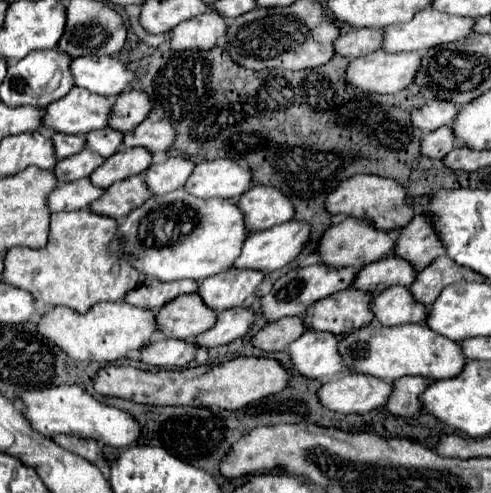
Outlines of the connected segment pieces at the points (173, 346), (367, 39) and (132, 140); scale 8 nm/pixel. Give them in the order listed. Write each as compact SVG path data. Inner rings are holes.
M157 340L139 350L139 362L159 368L183 368L193 360L197 346L187 340Z
M359 28L359 30L351 30L347 34L341 34L333 44L335 44L335 54L353 60L357 56L363 56L367 52L375 52L379 50L381 44L381 30L375 28Z
M145 118L139 126L135 126L131 132L127 132L123 136L121 148L135 148L135 146L143 146L149 152L167 152L173 140L173 132L171 132L171 124L167 124L167 120L149 120Z

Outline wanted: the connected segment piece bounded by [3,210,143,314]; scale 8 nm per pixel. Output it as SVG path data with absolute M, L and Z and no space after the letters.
M89 210L51 214L49 242L45 248L11 248L3 256L3 282L25 290L37 302L65 306L77 314L87 312L97 302L123 300L125 292L139 286L143 276L125 260L107 256L107 244L115 236L115 220Z

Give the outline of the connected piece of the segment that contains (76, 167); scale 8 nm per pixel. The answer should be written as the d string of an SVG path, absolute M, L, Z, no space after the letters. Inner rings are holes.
M83 150L83 152L77 152L75 156L67 156L59 160L53 168L53 174L57 182L71 182L71 180L87 178L99 164L103 164L103 158L99 154Z

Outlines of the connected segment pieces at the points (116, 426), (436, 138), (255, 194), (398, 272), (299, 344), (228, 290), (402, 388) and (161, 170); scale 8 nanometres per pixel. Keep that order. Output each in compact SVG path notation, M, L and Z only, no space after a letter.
M61 384L43 390L25 390L19 394L19 400L25 404L23 416L27 418L29 426L47 438L53 438L55 434L73 434L81 438L99 440L113 448L129 446L139 438L139 424L129 414L97 402L79 386Z
M449 126L437 128L421 138L421 156L431 160L441 160L455 146L455 136Z
M253 186L237 200L237 206L243 212L247 232L267 230L293 218L291 202L277 188Z
M389 256L389 258L371 262L365 268L361 268L355 274L351 288L377 294L395 284L409 286L411 280L415 280L415 270L411 268L411 264L407 264L405 260L399 260L395 256Z
M305 332L287 346L291 368L309 378L325 384L339 374L339 336L329 332Z
M229 270L225 274L209 276L199 284L197 294L213 312L241 306L247 296L263 282L265 274L257 270Z
M403 376L393 382L391 396L385 404L385 410L393 416L417 416L419 414L419 392L427 388L431 380L427 378L417 378L417 376Z
M171 156L163 164L151 164L143 172L143 180L153 196L163 196L167 192L179 190L185 184L187 176L193 172L193 166L195 164L191 160Z

